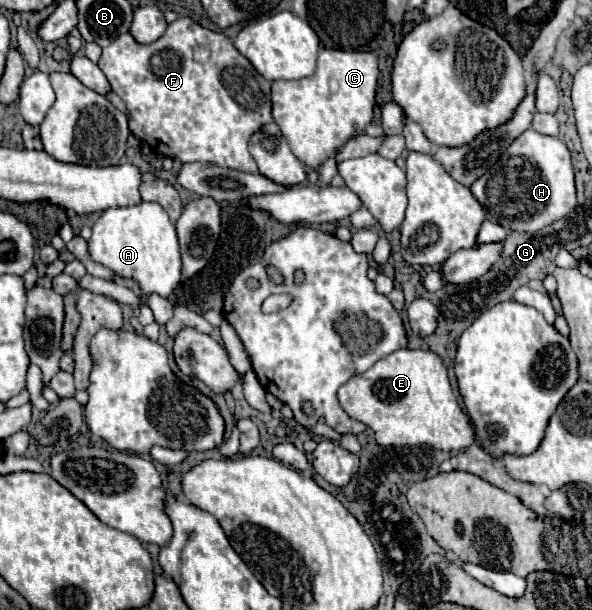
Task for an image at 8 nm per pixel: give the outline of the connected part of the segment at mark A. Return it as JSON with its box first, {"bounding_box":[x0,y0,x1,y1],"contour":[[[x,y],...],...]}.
{"bounding_box":[89,202,182,296],"contour":[[[139,202],[125,208],[109,208],[93,224],[89,256],[121,278],[133,278],[143,294],[169,296],[181,280],[182,261],[175,224],[157,202]]]}

